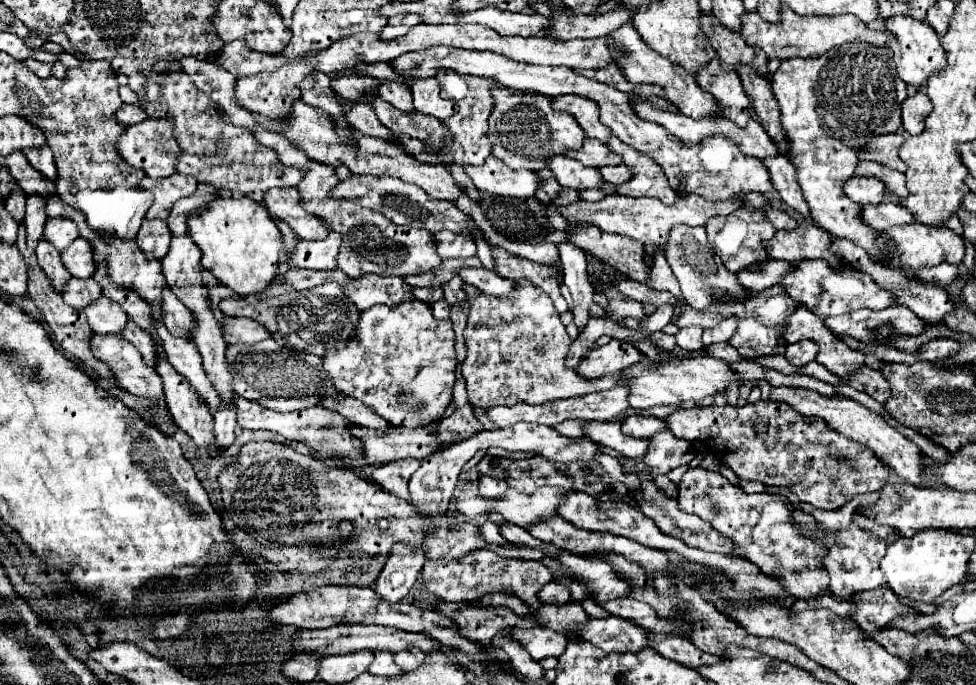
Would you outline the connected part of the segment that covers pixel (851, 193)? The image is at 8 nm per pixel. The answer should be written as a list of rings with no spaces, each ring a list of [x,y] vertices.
[[[853,175],[851,179],[845,181],[843,191],[855,203],[861,203],[861,205],[873,203],[873,205],[877,205],[877,203],[883,201],[885,185],[879,179],[873,179],[873,177],[857,177],[857,175]]]

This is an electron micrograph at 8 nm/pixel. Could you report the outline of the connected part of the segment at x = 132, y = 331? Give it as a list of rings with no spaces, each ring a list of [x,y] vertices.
[[[127,323],[125,331],[123,331],[123,339],[127,339],[131,345],[137,347],[137,351],[141,353],[145,365],[155,367],[157,365],[157,351],[155,351],[155,343],[151,339],[151,335],[147,331],[143,331],[139,325],[135,323]]]

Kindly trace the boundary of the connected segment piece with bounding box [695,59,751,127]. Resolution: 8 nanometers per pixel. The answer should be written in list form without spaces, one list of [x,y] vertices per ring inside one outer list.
[[[713,59],[705,69],[695,75],[701,89],[709,91],[723,107],[725,117],[735,121],[739,127],[745,127],[751,119],[749,97],[743,91],[741,79],[735,71],[723,71],[719,59]]]

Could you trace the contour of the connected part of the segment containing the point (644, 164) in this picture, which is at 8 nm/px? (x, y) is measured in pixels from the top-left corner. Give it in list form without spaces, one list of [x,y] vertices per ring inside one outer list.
[[[611,137],[611,145],[607,147],[611,147],[611,151],[615,151],[617,155],[623,155],[623,163],[633,169],[633,179],[617,187],[619,195],[657,197],[667,205],[675,203],[675,199],[679,197],[677,191],[671,191],[667,177],[651,157],[635,151],[633,147],[627,147],[625,143],[619,143],[619,139],[615,137]]]

